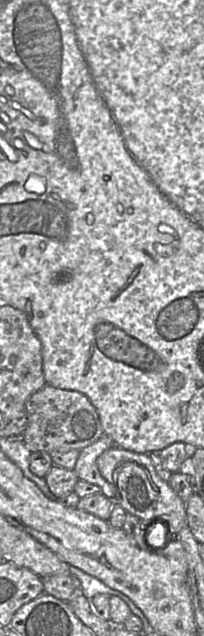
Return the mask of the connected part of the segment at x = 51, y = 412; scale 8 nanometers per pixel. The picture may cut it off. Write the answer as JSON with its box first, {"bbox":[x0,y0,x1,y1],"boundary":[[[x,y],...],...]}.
{"bbox":[22,385,104,452],"boundary":[[[45,385],[26,401],[27,427],[22,440],[31,452],[82,450],[102,437],[104,431],[96,408],[81,392]]]}

